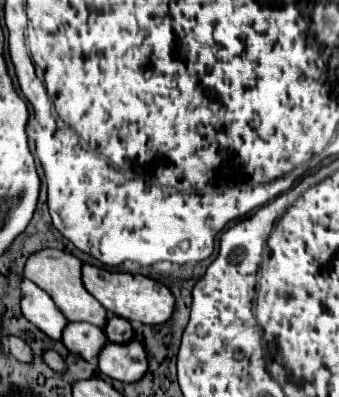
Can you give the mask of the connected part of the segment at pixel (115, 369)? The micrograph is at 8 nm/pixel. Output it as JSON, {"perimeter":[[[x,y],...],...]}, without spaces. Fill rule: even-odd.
{"perimeter":[[[108,341],[98,357],[96,357],[98,369],[118,381],[138,381],[144,375],[144,369],[148,367],[146,363],[146,353],[140,341],[128,341],[128,343],[112,343]]]}

